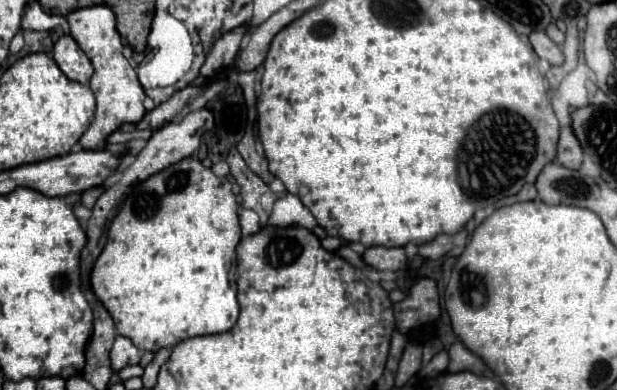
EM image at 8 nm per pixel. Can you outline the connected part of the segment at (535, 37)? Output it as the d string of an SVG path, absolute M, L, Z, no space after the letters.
M534 31L530 35L530 43L532 43L536 55L546 59L550 65L562 65L564 63L564 55L562 55L560 45L556 45L544 31Z

